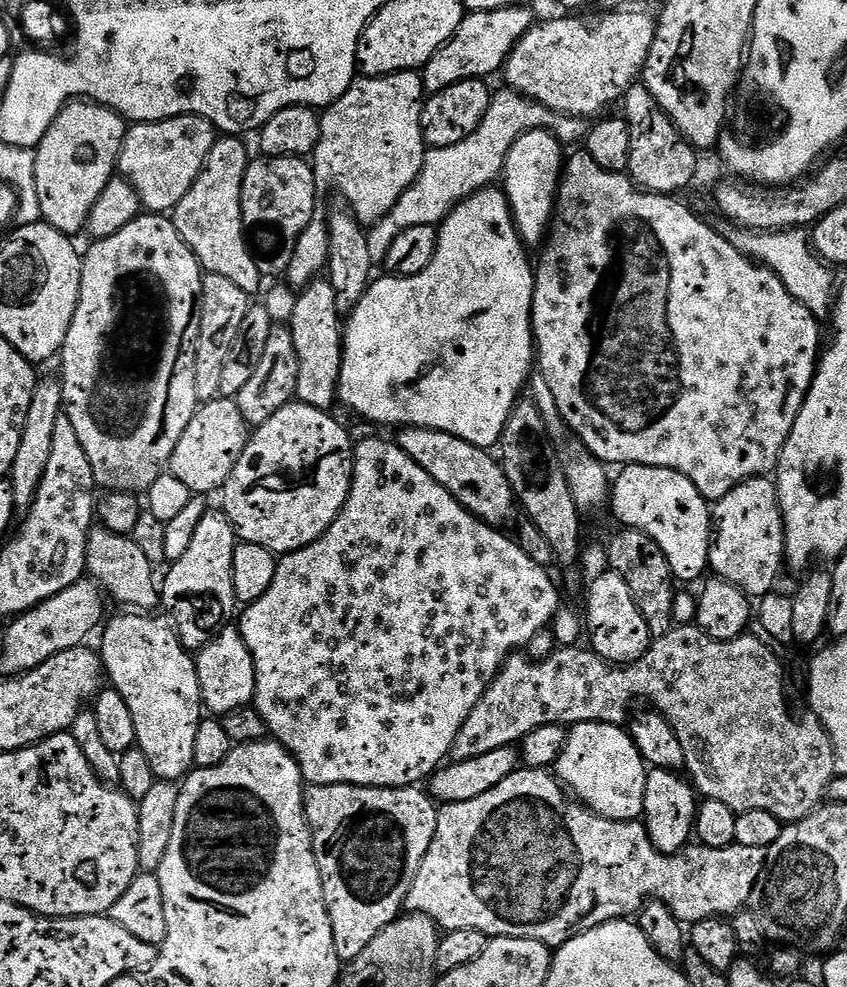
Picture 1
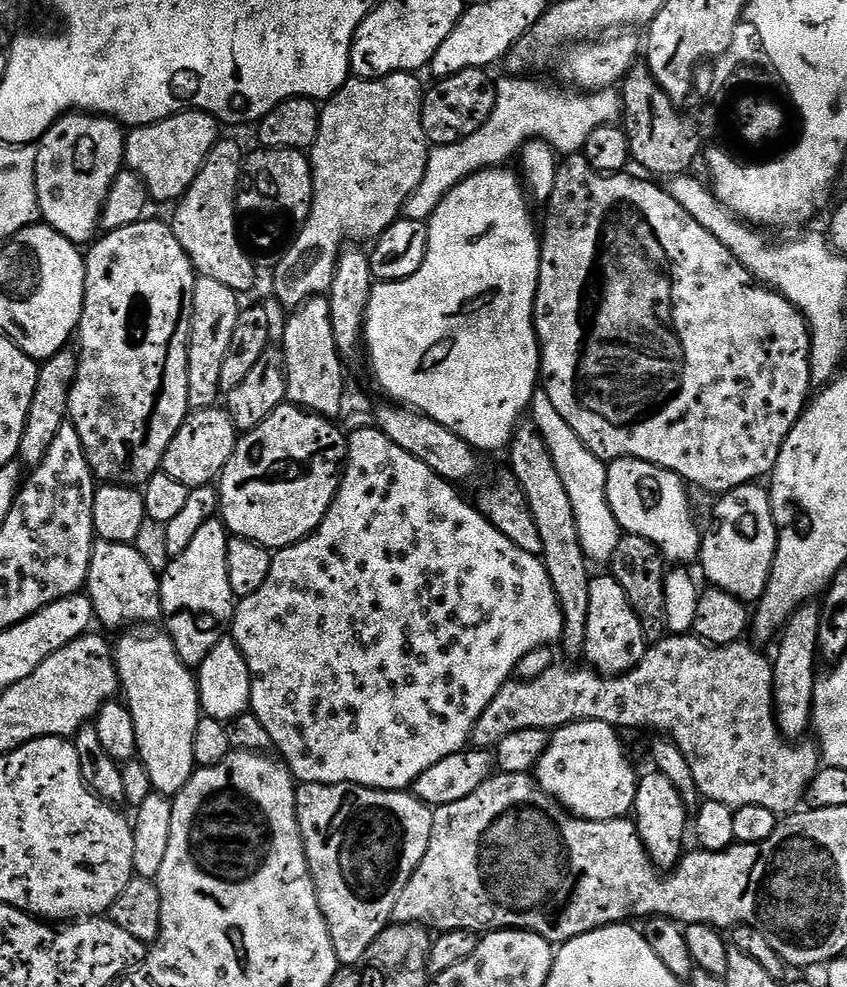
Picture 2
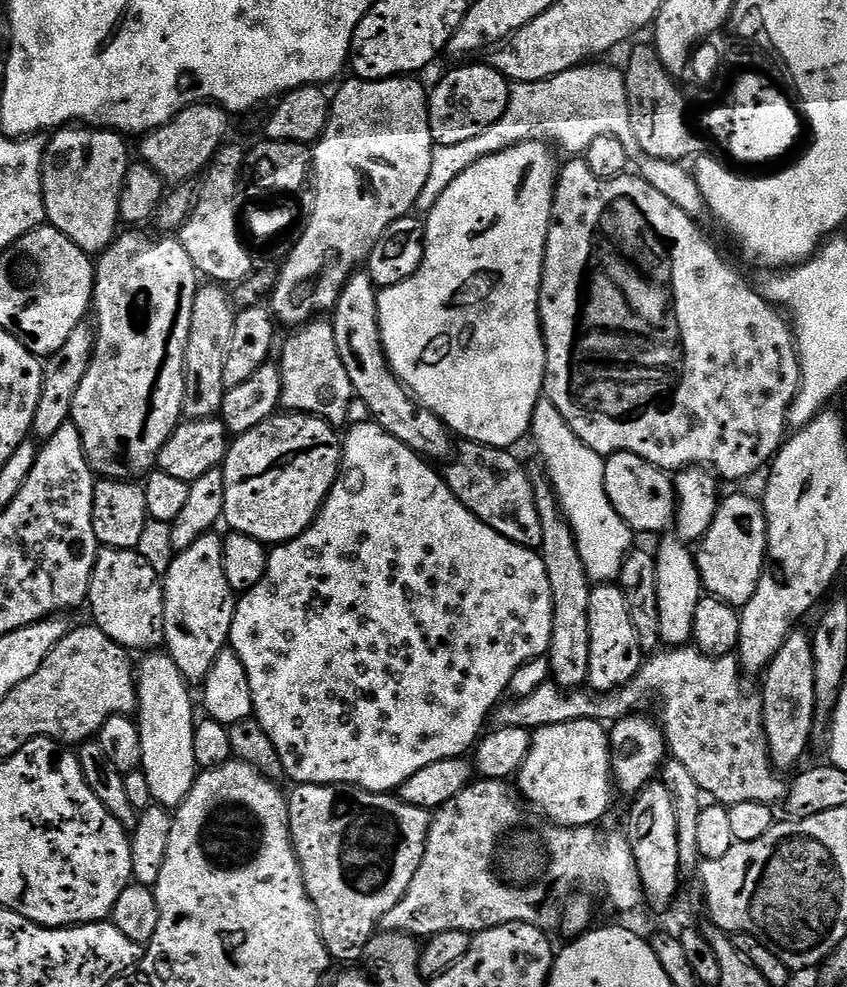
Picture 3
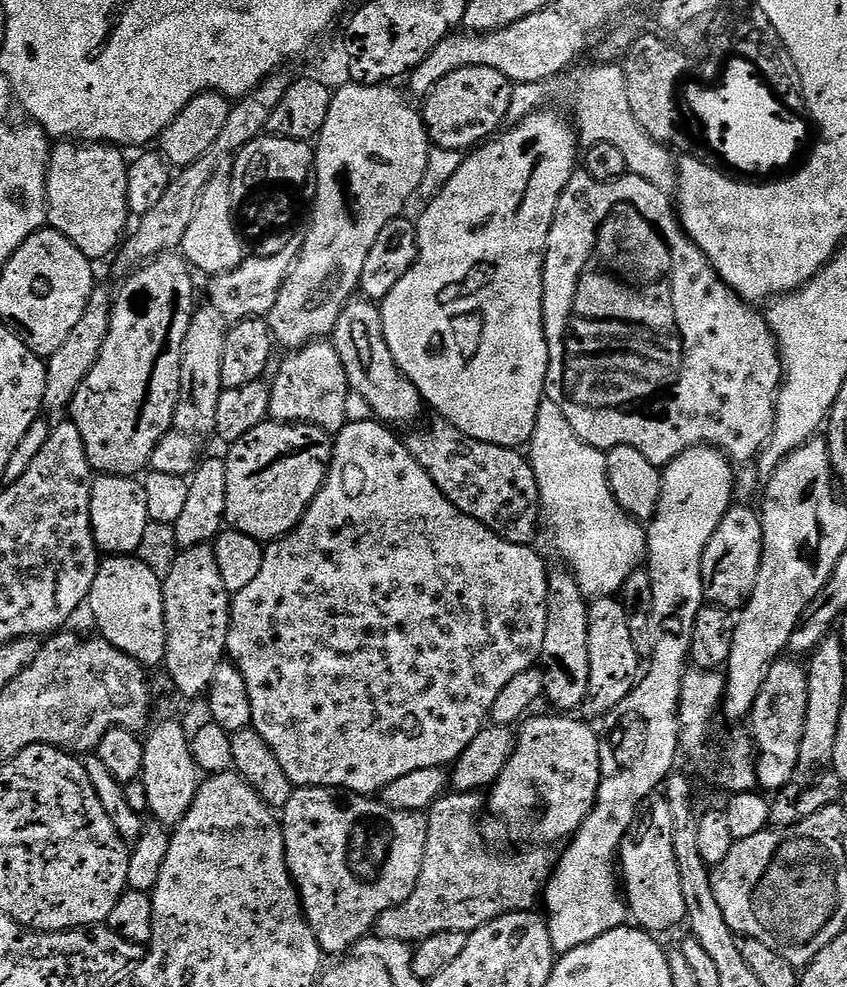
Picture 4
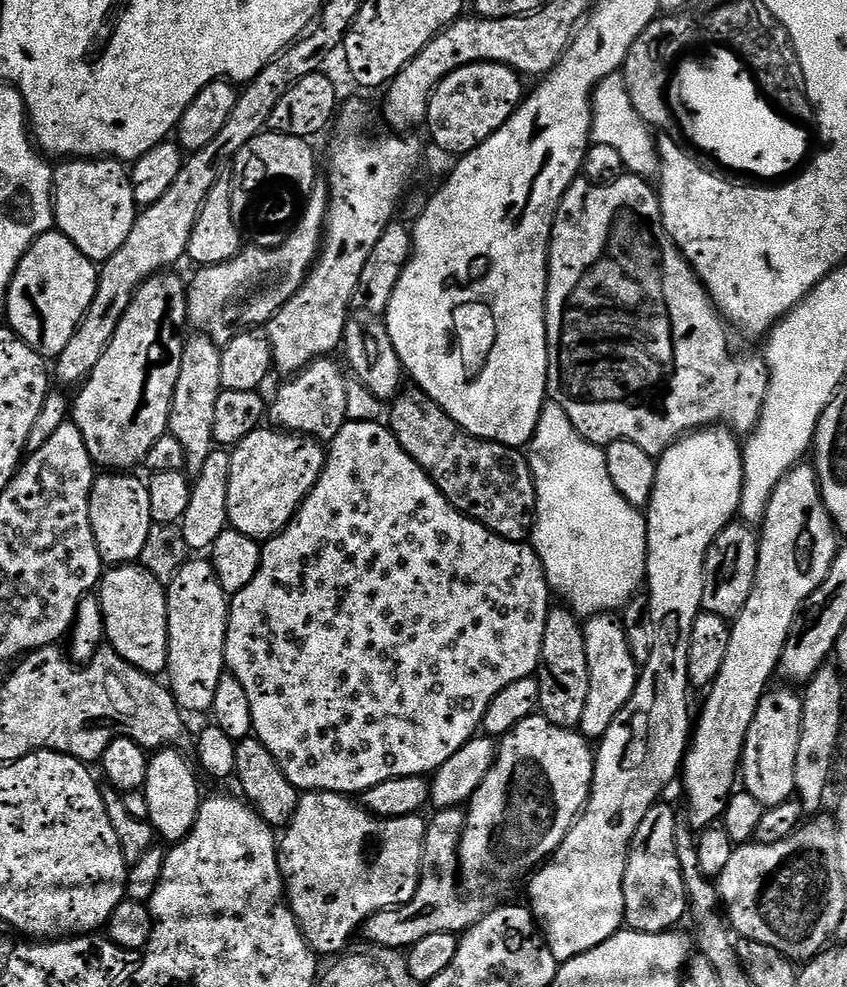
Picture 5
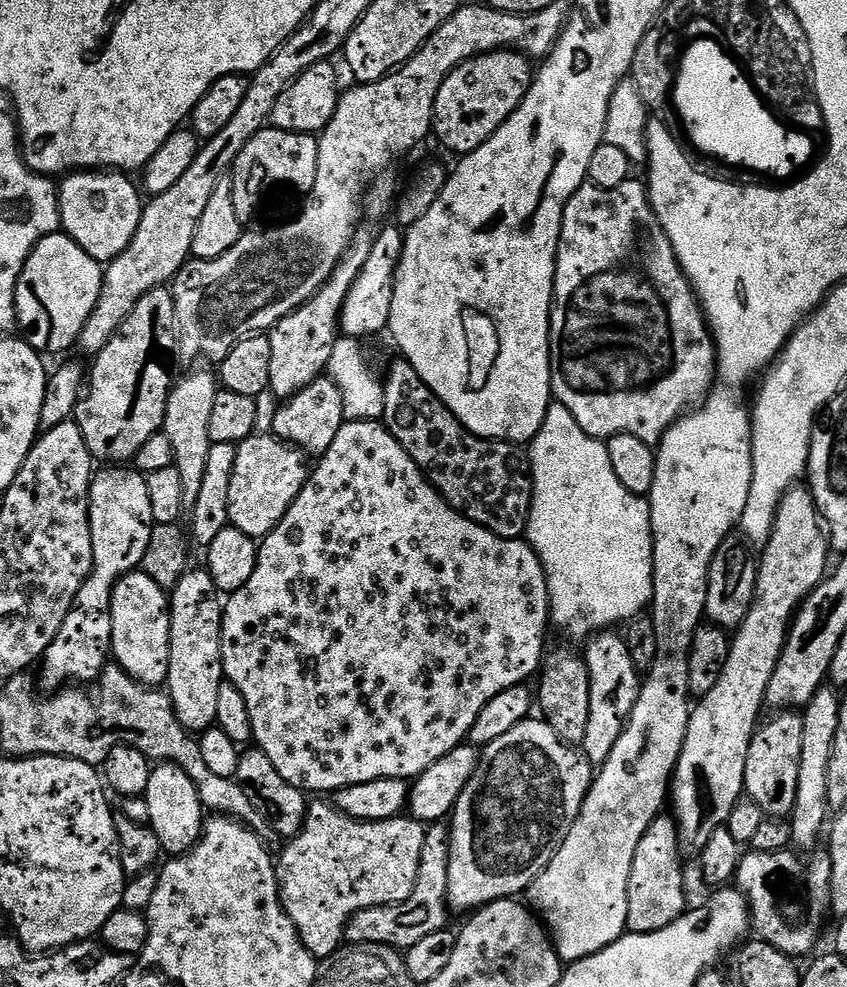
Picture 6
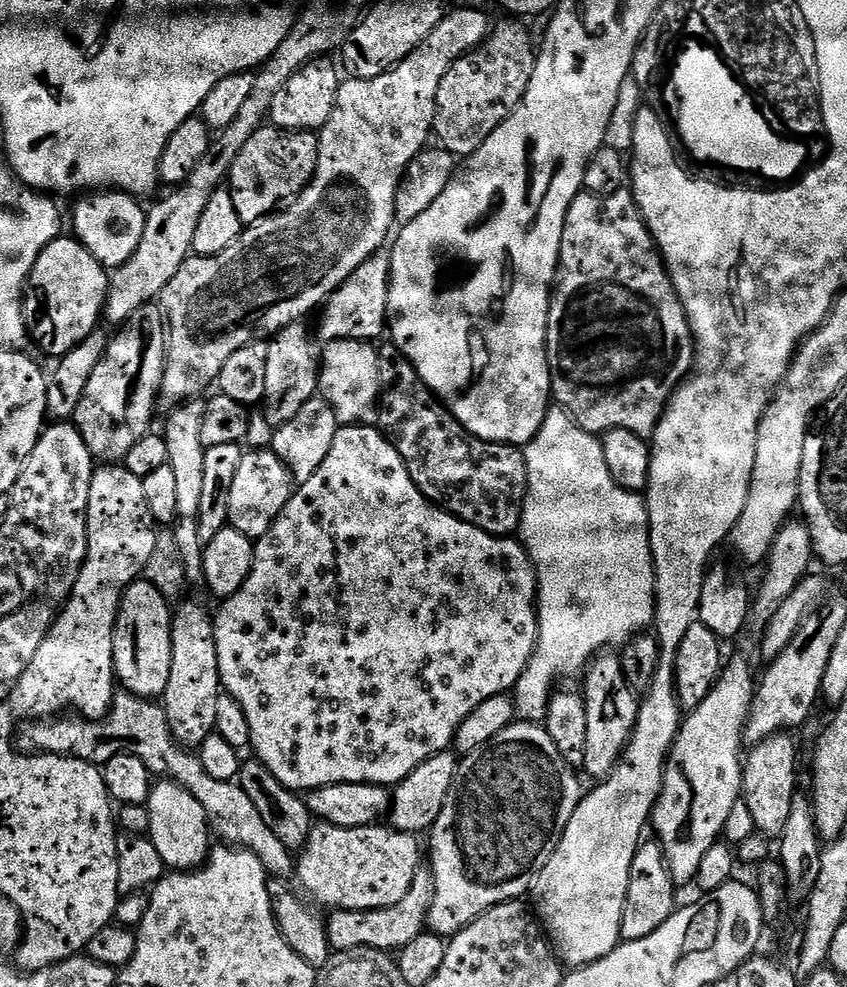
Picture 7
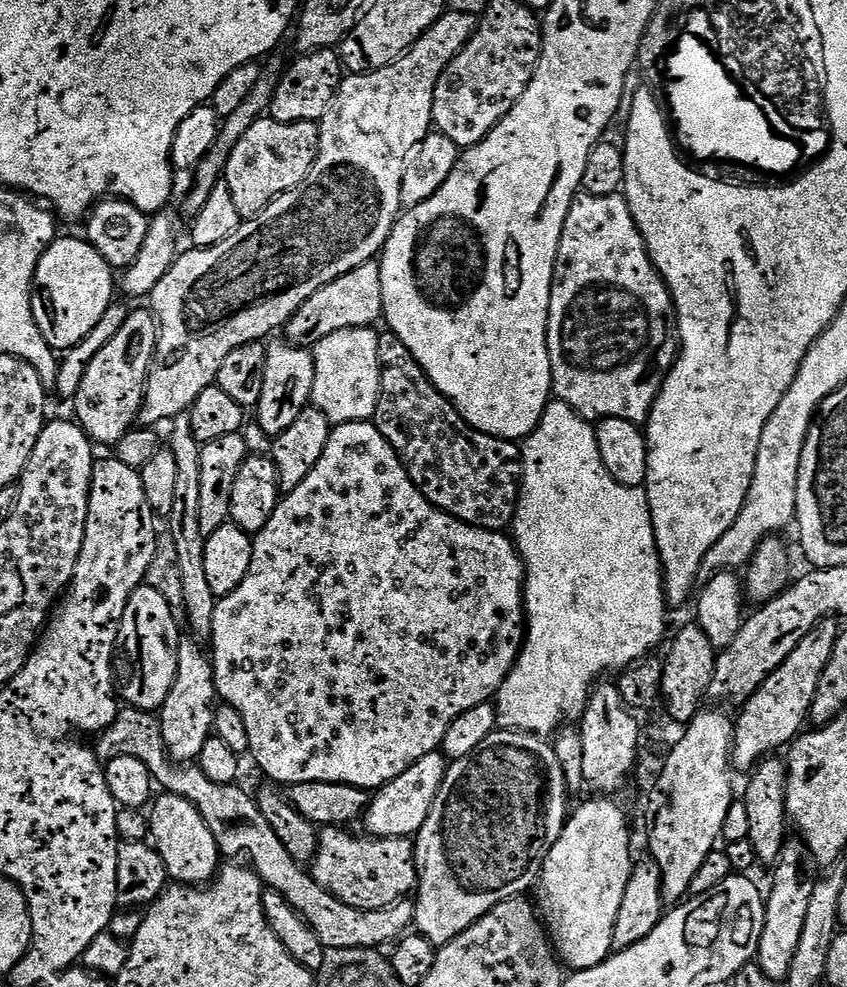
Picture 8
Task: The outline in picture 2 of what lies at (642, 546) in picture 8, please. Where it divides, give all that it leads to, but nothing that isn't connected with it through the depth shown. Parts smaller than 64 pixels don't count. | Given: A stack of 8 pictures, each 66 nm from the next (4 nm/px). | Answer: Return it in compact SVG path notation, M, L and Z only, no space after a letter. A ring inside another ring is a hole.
M537 390L532 396L530 420L536 424L537 433L553 456L554 466L557 467L562 483L566 486L566 493L570 496L570 503L574 510L574 518L577 519L578 538L581 539L582 550L589 561L611 561L622 533L606 498L608 464L595 456L580 441L578 434L570 430L570 422L566 422L566 418L558 414L554 402L550 402L550 398L543 390Z

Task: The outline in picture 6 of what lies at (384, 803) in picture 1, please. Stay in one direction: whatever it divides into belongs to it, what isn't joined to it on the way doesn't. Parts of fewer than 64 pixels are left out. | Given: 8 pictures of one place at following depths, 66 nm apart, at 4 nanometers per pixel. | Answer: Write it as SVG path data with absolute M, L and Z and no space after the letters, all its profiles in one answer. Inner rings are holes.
M309 803L302 830L285 843L284 857L278 860L284 912L294 922L302 946L318 962L331 960L341 947L344 926L354 913L383 904L401 904L410 898L426 831L419 820L404 814L386 822L364 824L328 804Z

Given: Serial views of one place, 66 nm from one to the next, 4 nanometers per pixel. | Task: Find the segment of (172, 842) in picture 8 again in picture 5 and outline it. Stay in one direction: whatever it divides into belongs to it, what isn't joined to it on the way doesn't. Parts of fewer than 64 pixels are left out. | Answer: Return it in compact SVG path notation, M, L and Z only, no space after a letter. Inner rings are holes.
M166 748L157 751L148 761L148 773L142 791L146 798L146 806L150 806L147 821L161 841L185 840L198 818L198 810L202 803L200 784L196 781L196 776L184 755L183 751Z

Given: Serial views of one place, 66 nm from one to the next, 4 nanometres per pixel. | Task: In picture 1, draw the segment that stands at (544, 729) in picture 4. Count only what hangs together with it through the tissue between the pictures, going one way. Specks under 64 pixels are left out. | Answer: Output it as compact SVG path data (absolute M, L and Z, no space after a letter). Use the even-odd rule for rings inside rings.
M598 722L571 725L566 746L554 765L556 779L575 799L611 820L640 820L643 817L649 771L627 727Z

